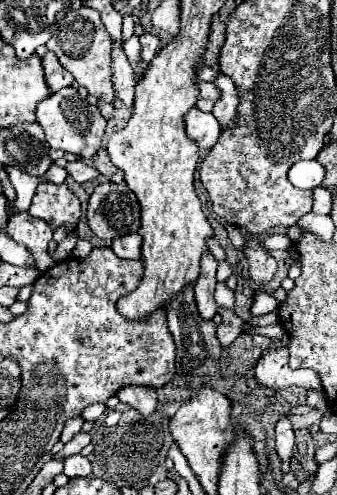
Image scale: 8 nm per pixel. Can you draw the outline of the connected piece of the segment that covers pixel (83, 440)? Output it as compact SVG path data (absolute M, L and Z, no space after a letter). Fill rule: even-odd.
M78 433L78 435L74 435L74 437L64 445L64 449L58 453L58 457L76 455L76 453L80 453L80 449L82 449L82 447L86 447L90 441L92 441L90 433Z

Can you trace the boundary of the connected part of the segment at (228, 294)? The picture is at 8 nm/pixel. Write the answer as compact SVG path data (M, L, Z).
M218 283L216 285L216 293L214 293L214 299L220 307L224 309L232 309L234 307L234 291L226 285L226 283Z

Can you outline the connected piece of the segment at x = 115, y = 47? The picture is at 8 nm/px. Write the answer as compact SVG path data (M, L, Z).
M116 41L112 43L112 77L114 77L116 95L124 101L126 107L132 107L136 81L134 81L132 67L126 59L126 53L124 53L124 49L120 49L120 45Z

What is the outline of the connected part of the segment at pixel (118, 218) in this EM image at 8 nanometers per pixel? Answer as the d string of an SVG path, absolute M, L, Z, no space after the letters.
M102 183L94 189L86 209L88 227L98 239L114 241L140 229L140 205L126 183Z

